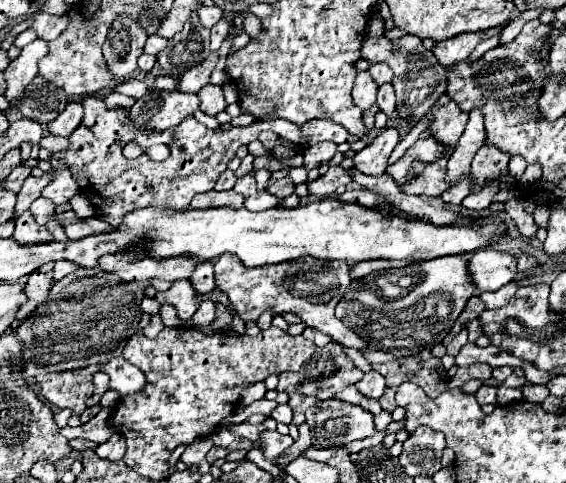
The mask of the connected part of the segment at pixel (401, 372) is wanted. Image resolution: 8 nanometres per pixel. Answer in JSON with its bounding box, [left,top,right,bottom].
[359,348,447,412]

